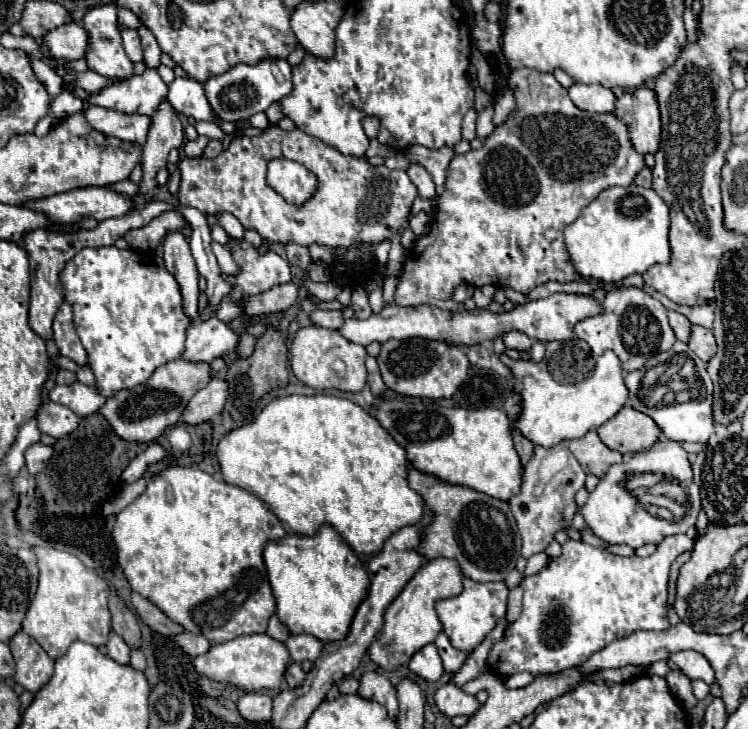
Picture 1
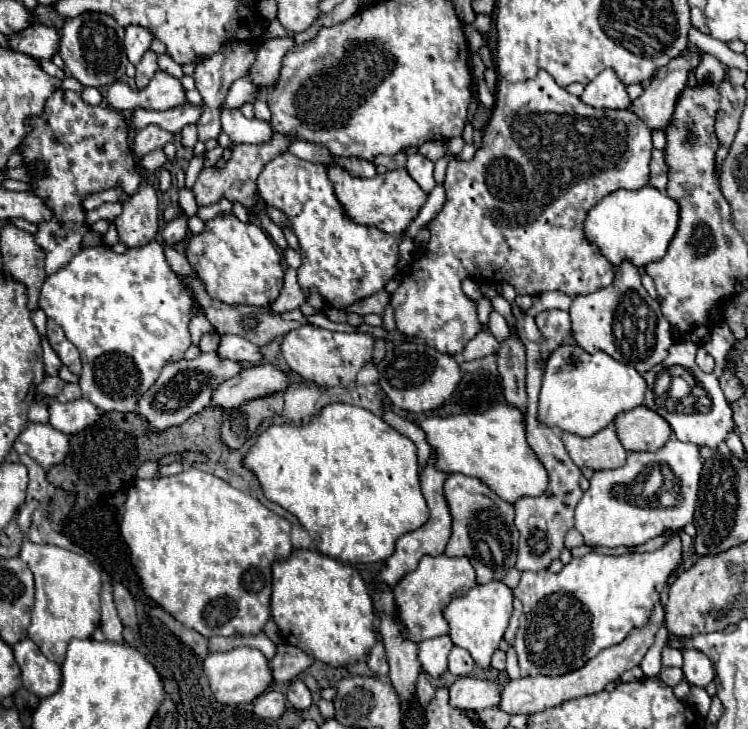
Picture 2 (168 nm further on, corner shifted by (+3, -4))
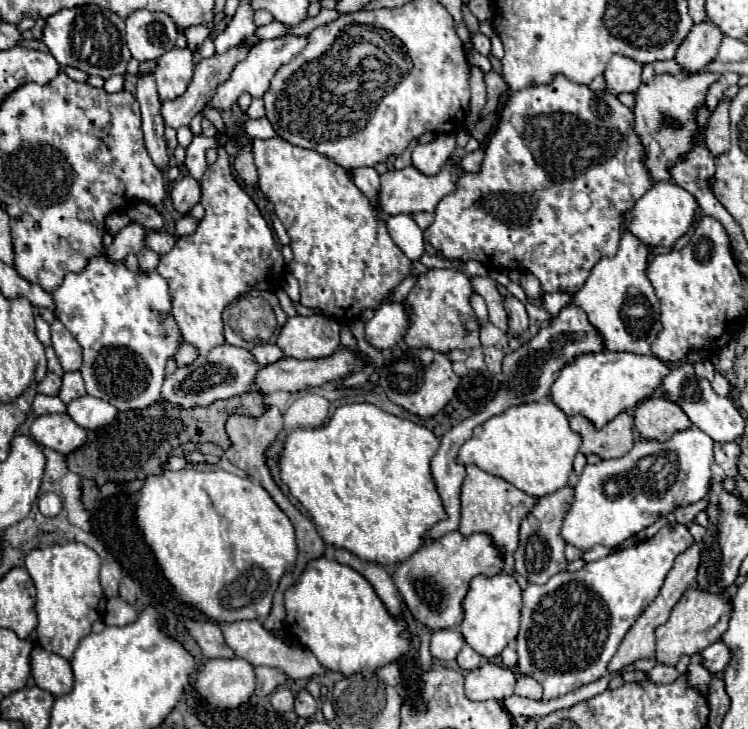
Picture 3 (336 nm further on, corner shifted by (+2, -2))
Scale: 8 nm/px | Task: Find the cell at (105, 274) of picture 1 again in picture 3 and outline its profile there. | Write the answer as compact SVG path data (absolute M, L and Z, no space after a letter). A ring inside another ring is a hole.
M142 249L138 253L138 271L130 271L124 261L114 263L106 253L90 257L84 271L68 273L50 295L54 299L54 313L66 329L74 335L74 339L84 349L82 363L82 379L86 385L86 393L98 399L112 403L118 411L144 409L152 403L160 401L160 387L164 381L166 361L180 349L182 333L170 315L172 301L168 293L168 283L158 275L160 255L152 249Z

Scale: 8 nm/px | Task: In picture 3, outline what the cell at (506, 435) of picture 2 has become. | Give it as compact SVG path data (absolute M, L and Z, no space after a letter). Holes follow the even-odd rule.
M534 401L506 409L478 425L472 437L460 447L458 463L476 465L482 471L502 477L532 497L544 497L568 483L580 437L572 433L566 413L552 401Z

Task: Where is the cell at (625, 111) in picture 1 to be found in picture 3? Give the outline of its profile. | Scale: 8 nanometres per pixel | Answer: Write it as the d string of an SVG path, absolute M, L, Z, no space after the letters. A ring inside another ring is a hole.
M704 21L702 25L692 27L688 37L678 47L674 59L684 73L700 73L708 63L714 61L720 41L720 29L714 23Z

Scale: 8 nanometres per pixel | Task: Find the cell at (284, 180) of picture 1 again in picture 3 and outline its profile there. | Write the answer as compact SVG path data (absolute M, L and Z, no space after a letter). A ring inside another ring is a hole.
M274 137L270 141L252 143L254 163L258 167L258 183L262 193L274 205L274 211L286 227L292 243L292 267L290 273L300 283L300 303L306 307L320 307L332 319L354 321L364 309L376 309L382 299L410 273L410 259L394 245L388 235L386 223L378 221L382 215L368 201L368 197L350 181L346 169L334 165L328 157L302 149Z

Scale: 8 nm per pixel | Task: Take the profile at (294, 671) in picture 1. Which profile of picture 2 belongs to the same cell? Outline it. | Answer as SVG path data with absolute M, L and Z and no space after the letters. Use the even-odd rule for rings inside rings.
M295 679L291 685L289 685L289 691L287 691L287 699L291 701L291 705L299 711L305 711L311 707L311 691L305 687L305 683L301 679Z

